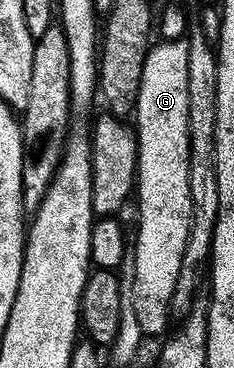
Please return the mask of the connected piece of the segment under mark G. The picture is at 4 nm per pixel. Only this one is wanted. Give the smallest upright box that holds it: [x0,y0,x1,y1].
[133,39,191,337]

